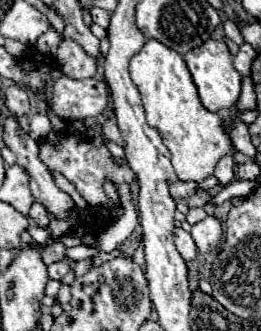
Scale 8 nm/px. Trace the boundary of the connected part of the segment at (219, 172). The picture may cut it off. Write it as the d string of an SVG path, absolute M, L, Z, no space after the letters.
M229 154L217 162L213 176L219 180L221 186L225 186L233 180L233 170L235 170L235 160L233 160L233 154Z

